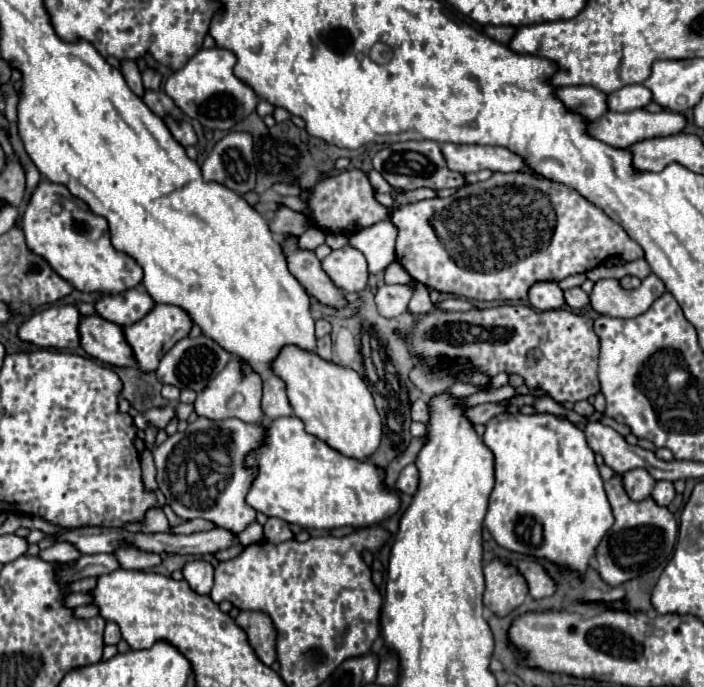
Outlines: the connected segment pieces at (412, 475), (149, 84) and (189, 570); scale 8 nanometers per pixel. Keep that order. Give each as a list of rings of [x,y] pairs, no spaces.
[[[408,464],[396,482],[396,490],[400,490],[402,494],[414,494],[418,488],[418,468],[416,464]]]
[[[146,70],[146,72],[142,72],[142,80],[144,80],[146,90],[158,90],[162,74],[158,70]]]
[[[192,560],[182,568],[182,576],[198,594],[210,594],[214,584],[214,568],[206,560]]]

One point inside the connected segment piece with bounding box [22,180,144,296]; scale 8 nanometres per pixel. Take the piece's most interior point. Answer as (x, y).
(76, 243)

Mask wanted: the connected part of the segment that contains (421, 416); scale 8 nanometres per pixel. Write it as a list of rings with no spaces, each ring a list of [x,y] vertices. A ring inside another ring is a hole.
[[[416,400],[416,402],[412,404],[412,420],[426,424],[428,418],[430,418],[430,414],[428,414],[428,404],[426,404],[426,400]]]

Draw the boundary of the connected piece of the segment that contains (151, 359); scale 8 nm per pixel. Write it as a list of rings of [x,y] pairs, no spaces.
[[[156,304],[154,310],[144,316],[140,322],[124,328],[124,334],[126,334],[126,340],[128,344],[132,346],[134,350],[134,358],[138,362],[138,368],[144,370],[144,372],[154,372],[160,358],[180,340],[180,338],[186,338],[190,328],[194,326],[192,318],[188,316],[186,310],[182,310],[180,306],[174,306],[174,304]]]

